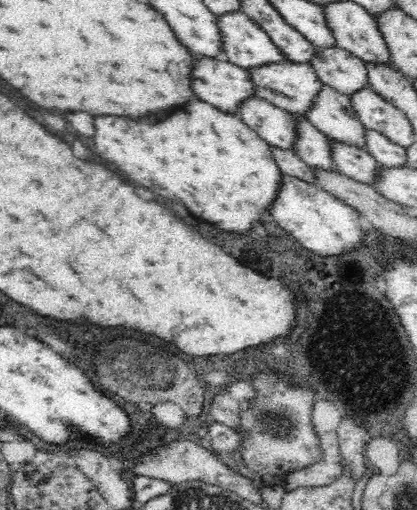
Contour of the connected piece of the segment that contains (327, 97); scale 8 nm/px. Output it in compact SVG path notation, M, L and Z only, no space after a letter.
M320 83L304 115L325 135L360 145L362 124L356 118L350 98L327 83Z

